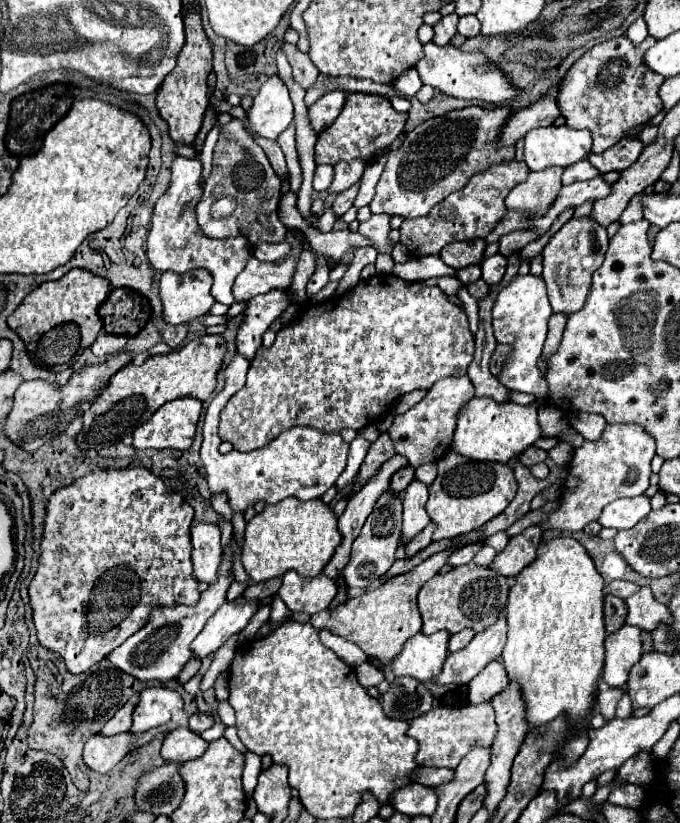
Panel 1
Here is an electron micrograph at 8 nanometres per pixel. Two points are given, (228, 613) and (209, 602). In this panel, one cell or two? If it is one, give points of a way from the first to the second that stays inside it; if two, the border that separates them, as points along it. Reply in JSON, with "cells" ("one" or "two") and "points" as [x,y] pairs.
{"cells":"two","points":[[194,655],[194,652],[191,650],[193,640],[203,631],[203,628],[207,625],[207,620],[226,601]]}

